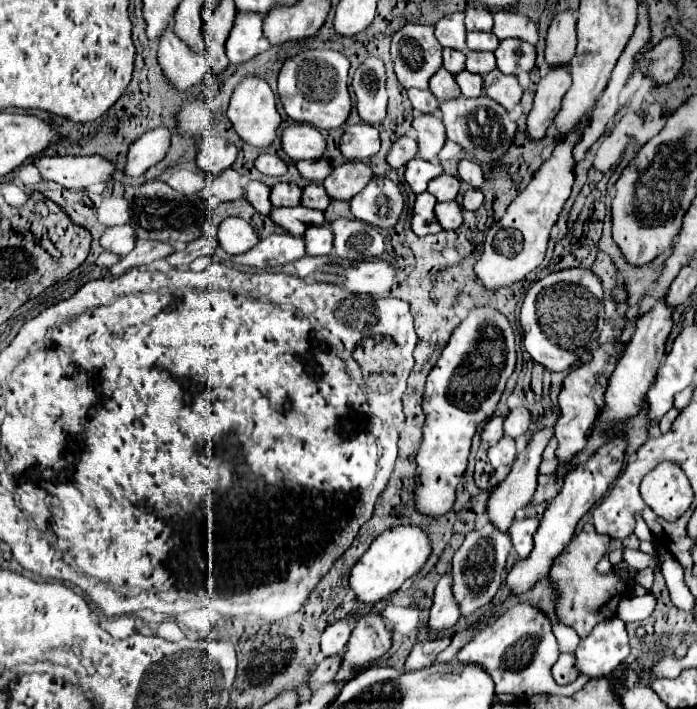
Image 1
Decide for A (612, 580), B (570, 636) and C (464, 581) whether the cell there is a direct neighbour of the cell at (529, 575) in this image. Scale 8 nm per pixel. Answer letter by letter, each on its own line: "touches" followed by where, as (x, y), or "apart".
A: touches (558, 555)
B: apart
C: touches (510, 540)

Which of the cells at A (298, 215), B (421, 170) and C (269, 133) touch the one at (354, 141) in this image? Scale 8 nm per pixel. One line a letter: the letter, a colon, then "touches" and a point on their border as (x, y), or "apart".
A: apart
B: apart
C: apart

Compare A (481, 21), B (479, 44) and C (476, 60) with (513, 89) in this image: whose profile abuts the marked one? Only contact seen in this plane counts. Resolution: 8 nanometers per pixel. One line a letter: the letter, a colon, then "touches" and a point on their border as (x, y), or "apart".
A: apart
B: apart
C: touches (489, 72)

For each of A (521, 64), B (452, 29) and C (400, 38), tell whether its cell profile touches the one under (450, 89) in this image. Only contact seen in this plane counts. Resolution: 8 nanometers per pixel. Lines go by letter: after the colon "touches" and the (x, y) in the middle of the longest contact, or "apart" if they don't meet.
A: apart
B: apart
C: touches (433, 75)

